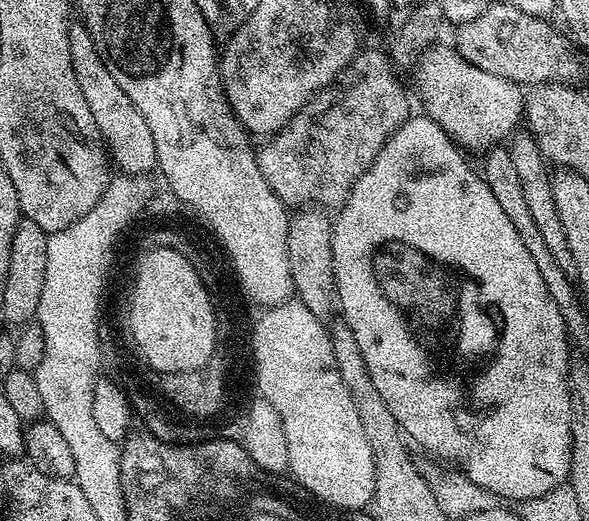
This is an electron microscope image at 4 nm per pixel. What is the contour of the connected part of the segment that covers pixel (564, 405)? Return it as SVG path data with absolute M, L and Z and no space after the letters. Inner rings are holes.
M425 114L415 116L413 115L411 118L405 120L404 125L388 140L382 154L373 162L370 170L366 170L366 174L362 174L362 178L358 178L358 182L352 187L352 193L348 195L348 201L339 209L338 215L340 217L338 215L335 217L332 230L332 253L334 254L334 278L336 279L338 308L342 313L342 319L350 326L350 330L354 330L354 342L358 342L358 347L362 349L362 359L366 362L366 370L370 370L370 379L374 381L374 386L378 389L378 394L382 394L386 406L390 406L390 414L394 414L394 418L398 418L398 426L401 432L404 433L405 437L413 445L415 445L414 443L421 444L430 455L437 456L438 459L445 460L448 464L457 464L460 467L457 469L470 482L474 482L478 486L490 490L497 498L504 499L505 496L506 499L513 500L513 502L538 498L550 490L561 487L569 479L569 472L571 470L570 357L568 358L570 339L568 332L564 326L563 318L558 312L558 306L550 298L550 293L545 283L542 282L541 275L538 274L537 265L530 258L530 253L526 250L525 243L519 238L513 223L510 222L509 218L506 218L506 213L502 210L502 207L498 206L498 201L494 198L494 194L491 193L490 186L487 185L483 175L477 169L475 172L464 161L464 158L466 158L465 153L461 151L455 141L431 117Z

